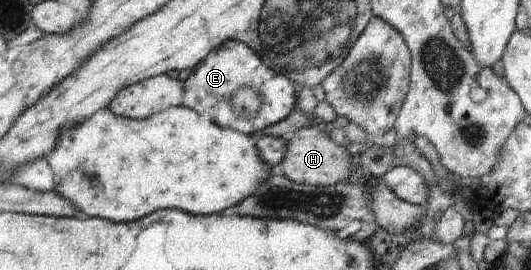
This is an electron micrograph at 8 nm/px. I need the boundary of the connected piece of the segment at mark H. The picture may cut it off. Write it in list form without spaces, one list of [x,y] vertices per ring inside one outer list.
[[[309,126],[297,130],[293,138],[285,142],[285,158],[278,171],[289,181],[315,187],[327,187],[358,177],[351,174],[351,156],[345,147],[339,146],[330,138],[328,128]]]

